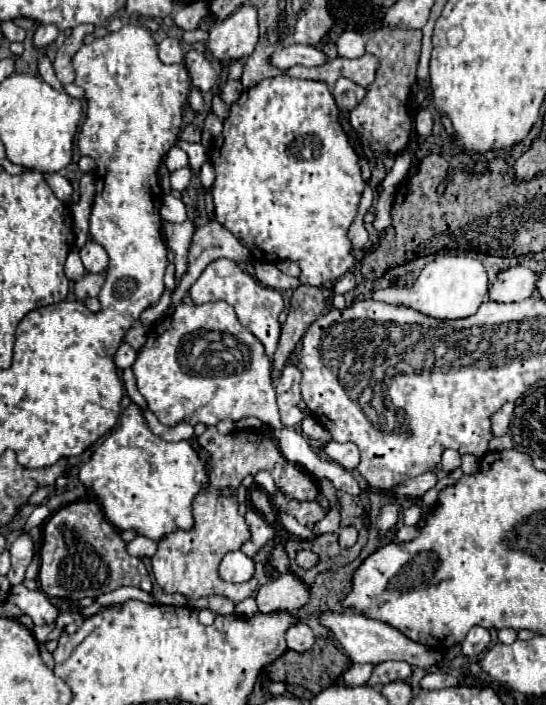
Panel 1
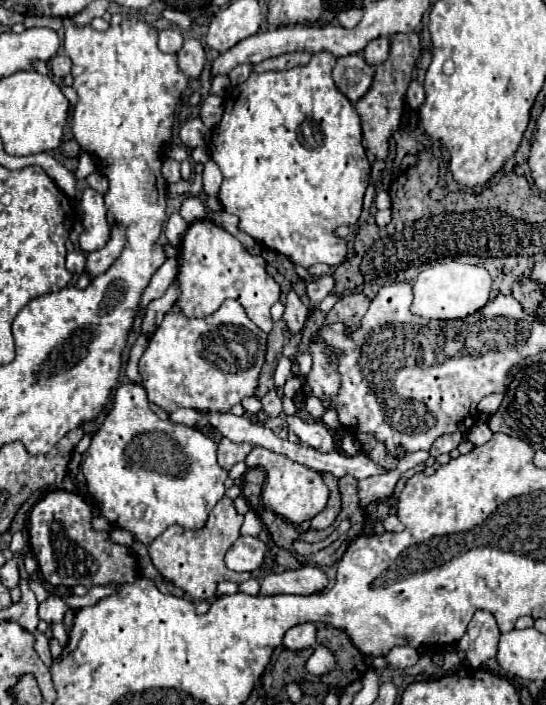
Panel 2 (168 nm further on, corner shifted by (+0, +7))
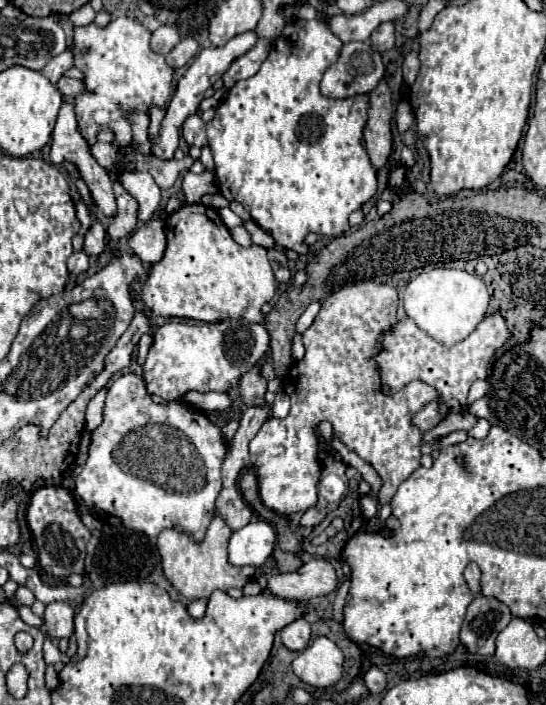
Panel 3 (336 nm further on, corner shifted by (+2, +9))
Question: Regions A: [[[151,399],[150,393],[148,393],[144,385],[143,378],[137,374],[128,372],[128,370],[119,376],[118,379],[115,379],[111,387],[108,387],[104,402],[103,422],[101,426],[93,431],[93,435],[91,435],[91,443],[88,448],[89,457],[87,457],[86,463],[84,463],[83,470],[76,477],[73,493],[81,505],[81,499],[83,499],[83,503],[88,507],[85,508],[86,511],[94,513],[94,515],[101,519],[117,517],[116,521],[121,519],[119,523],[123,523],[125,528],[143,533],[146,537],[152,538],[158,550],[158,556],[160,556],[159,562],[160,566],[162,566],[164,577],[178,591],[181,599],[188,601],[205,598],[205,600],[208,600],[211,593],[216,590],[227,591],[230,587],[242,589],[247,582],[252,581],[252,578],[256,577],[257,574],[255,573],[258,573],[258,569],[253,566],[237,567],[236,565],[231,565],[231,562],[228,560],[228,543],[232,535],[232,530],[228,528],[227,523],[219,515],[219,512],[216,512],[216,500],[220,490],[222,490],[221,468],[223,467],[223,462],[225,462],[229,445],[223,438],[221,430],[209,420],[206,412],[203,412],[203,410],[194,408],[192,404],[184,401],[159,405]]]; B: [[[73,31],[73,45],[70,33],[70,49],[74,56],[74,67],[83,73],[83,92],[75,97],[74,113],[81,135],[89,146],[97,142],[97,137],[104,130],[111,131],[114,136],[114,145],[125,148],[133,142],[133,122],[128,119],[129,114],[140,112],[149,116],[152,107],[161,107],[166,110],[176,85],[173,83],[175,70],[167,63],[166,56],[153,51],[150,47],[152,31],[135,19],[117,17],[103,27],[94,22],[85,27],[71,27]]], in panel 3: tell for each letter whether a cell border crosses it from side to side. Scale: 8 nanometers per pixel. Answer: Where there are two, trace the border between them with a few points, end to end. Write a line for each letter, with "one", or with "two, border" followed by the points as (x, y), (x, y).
A: two, border (216, 512), (210, 518), (200, 540), (194, 540), (174, 527), (165, 528), (153, 539)
B: one

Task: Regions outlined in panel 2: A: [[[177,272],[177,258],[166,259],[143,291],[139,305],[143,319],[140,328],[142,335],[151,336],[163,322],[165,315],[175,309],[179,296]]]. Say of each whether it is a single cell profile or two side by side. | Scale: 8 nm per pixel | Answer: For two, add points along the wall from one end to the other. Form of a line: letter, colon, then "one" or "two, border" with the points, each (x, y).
A: two, border (175, 280), (170, 283), (161, 296), (154, 298), (142, 312)

